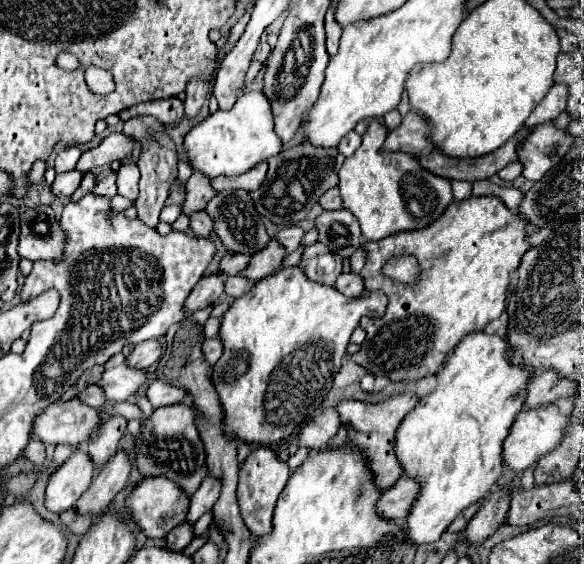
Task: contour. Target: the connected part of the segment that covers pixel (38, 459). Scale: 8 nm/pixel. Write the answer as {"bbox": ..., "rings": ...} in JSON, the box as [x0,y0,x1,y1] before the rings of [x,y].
{"bbox":[24,440,44,468],"rings":[[[30,440],[26,450],[24,450],[24,456],[38,468],[44,466],[44,444],[40,440]]]}

